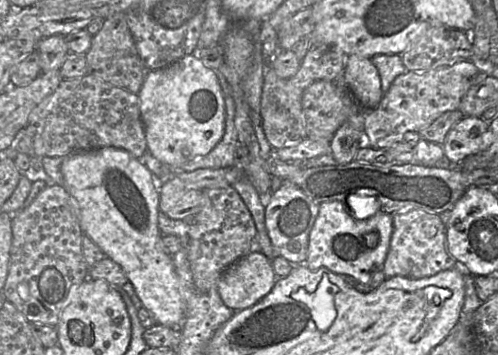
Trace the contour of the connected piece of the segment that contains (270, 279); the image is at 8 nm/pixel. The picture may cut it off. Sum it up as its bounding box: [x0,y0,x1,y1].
[218,251,276,311]

